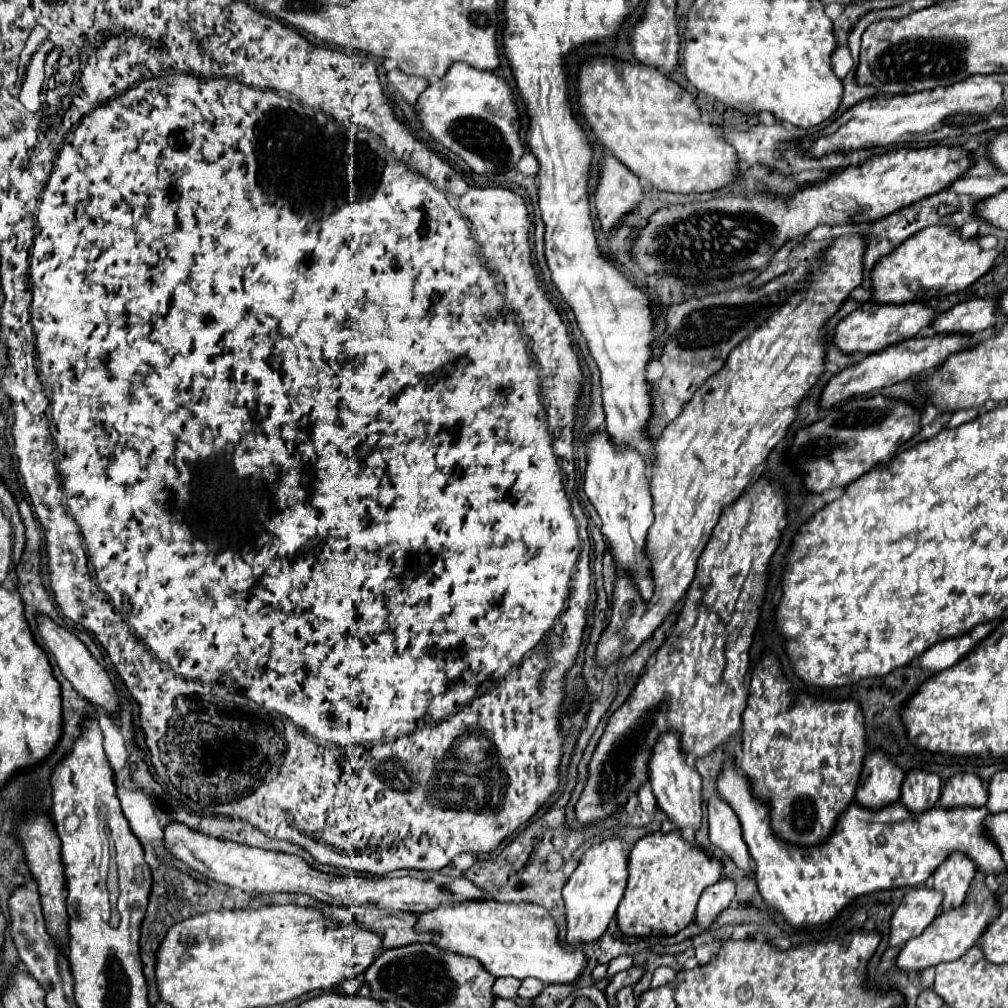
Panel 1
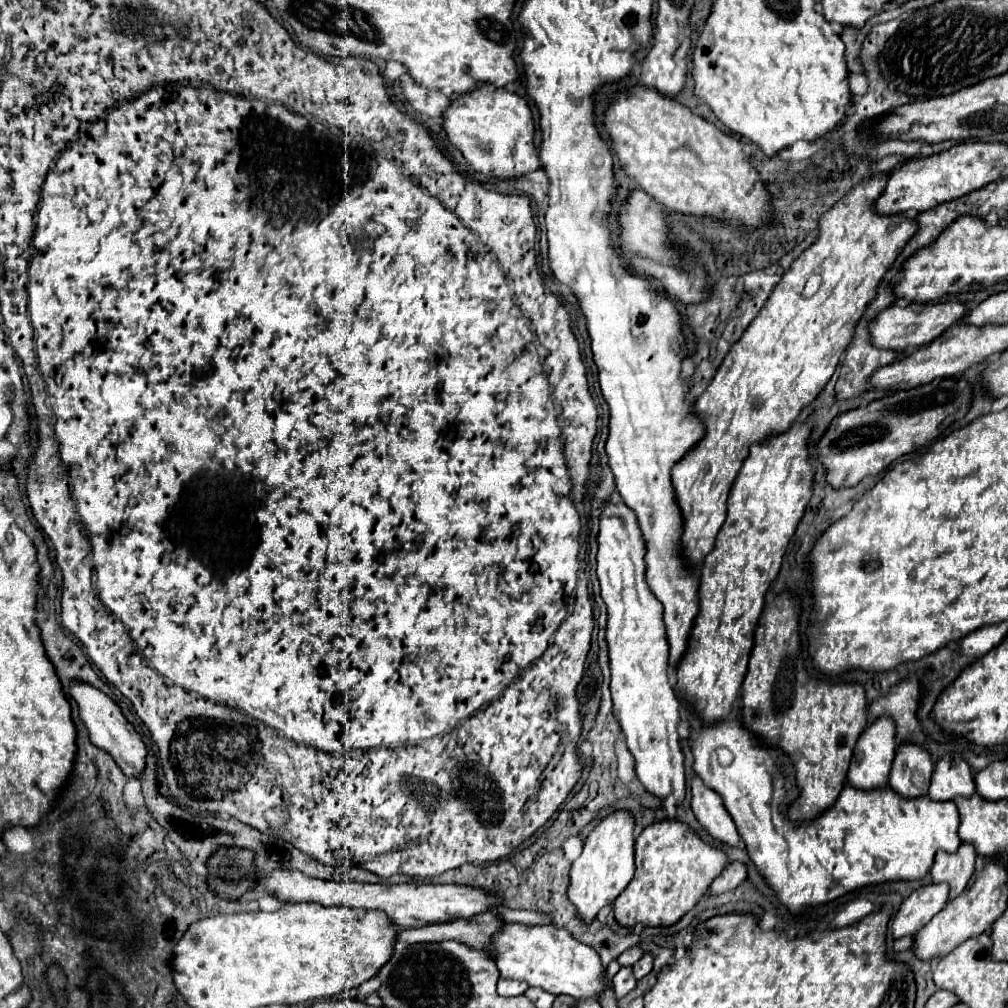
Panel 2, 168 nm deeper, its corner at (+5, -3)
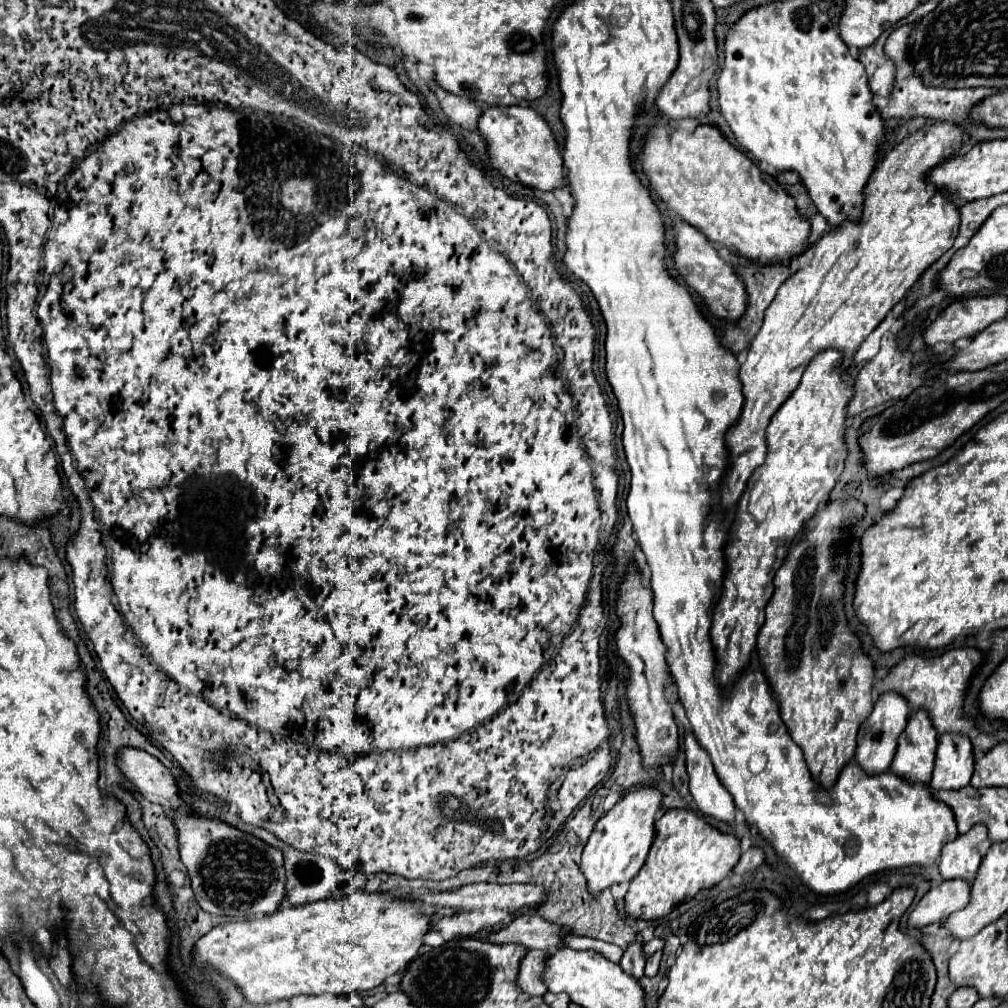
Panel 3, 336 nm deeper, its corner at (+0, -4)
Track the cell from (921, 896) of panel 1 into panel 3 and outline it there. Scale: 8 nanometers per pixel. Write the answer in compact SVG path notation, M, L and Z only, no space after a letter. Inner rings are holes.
M951 879L951 881L941 881L937 887L931 887L923 899L917 903L917 907L913 909L913 913L909 915L909 927L925 927L929 923L939 923L945 921L951 913L963 909L971 899L971 887L969 883L965 883L965 879Z

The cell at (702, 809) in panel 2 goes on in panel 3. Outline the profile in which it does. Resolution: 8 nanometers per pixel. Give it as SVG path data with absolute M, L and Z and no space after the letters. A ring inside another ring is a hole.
M685 731L683 745L685 745L685 767L689 773L689 791L697 807L701 809L703 815L733 823L735 819L733 797L715 775L709 753L697 743L691 731Z

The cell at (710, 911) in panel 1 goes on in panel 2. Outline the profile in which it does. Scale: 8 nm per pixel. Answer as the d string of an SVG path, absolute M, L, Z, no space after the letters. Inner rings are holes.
M732 862L732 864L728 864L728 866L722 870L722 874L712 882L710 894L716 896L716 894L730 892L730 890L738 888L744 880L746 880L746 866L740 864L740 862Z

